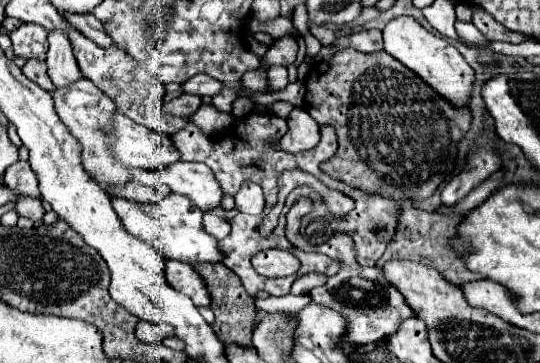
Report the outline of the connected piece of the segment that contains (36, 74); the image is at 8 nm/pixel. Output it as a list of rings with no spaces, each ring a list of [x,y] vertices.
[[[28,60],[28,62],[24,64],[22,72],[24,72],[26,78],[30,78],[32,82],[36,82],[36,84],[38,84],[40,88],[44,88],[46,92],[54,92],[54,90],[56,90],[54,84],[52,84],[52,80],[50,80],[48,74],[46,74],[46,64],[44,64],[44,62],[40,62],[40,60]]]

